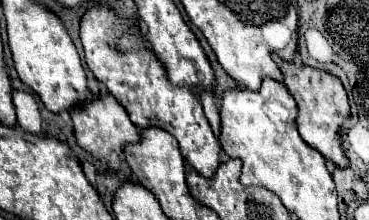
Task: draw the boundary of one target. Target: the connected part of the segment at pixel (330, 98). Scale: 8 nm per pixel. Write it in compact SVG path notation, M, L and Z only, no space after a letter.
M276 59L282 75L284 75L284 85L288 87L288 91L292 93L292 97L298 103L298 131L302 135L302 139L314 147L316 151L320 151L326 159L330 159L334 165L338 167L346 167L348 159L342 151L340 145L340 137L338 137L338 129L344 123L344 119L350 115L350 105L348 105L348 95L340 83L338 77L334 77L328 71L310 67L310 65L300 65L296 67L294 63Z

